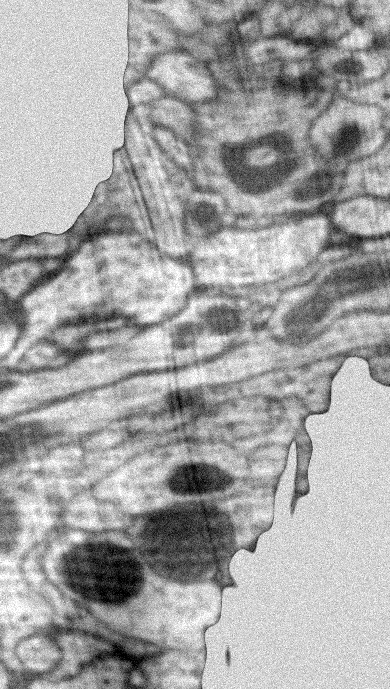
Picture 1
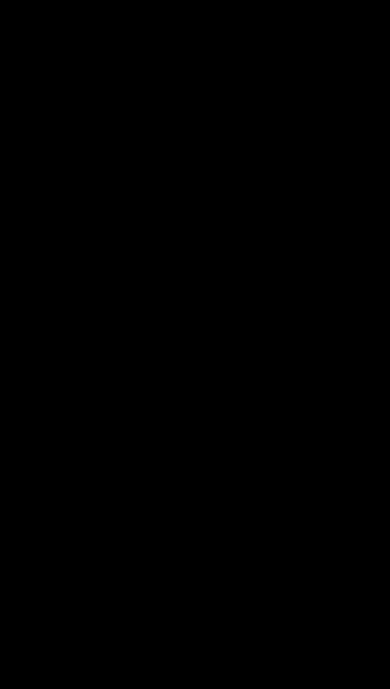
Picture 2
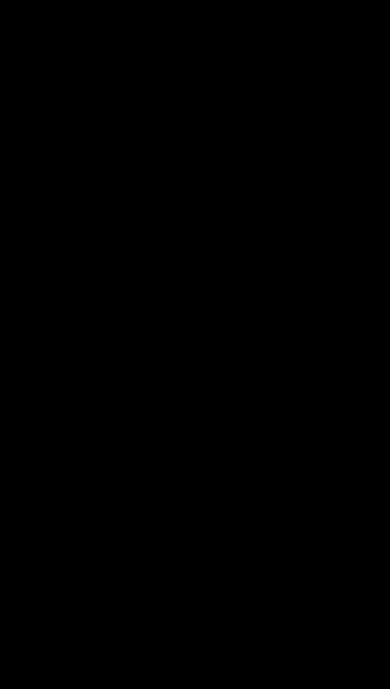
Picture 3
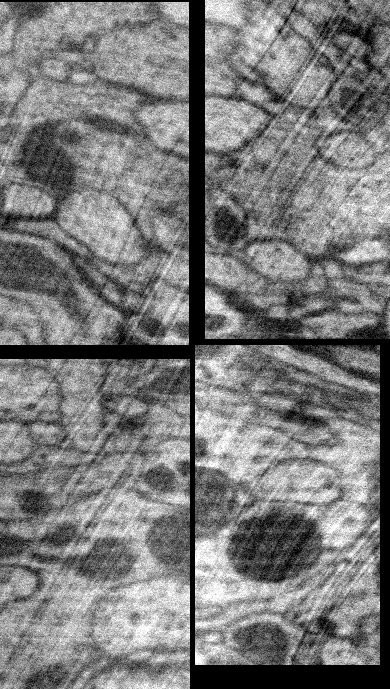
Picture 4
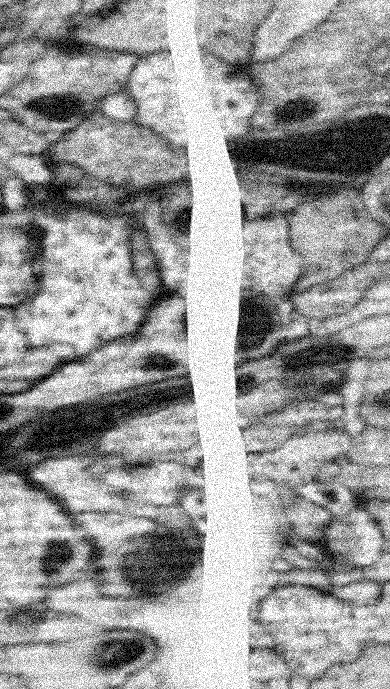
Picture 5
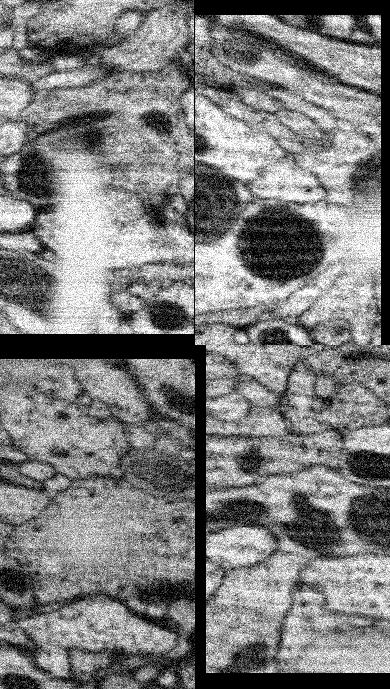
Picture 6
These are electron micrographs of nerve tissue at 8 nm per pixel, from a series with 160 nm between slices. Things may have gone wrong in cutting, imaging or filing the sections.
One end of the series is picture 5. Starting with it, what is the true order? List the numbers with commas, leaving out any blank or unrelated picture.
5, 1, 6, 4

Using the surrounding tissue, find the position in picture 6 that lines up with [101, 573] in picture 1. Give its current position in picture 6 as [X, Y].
[279, 248]

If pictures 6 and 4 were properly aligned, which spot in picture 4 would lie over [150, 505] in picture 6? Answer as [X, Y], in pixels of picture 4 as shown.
[354, 152]

